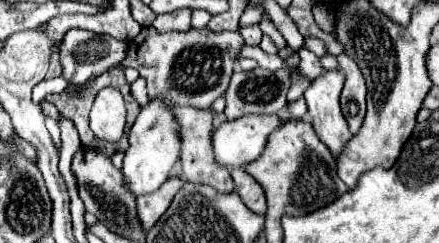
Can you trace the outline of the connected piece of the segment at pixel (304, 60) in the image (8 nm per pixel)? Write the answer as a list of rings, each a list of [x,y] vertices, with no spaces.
[[[301,47],[297,53],[299,53],[300,59],[298,66],[301,67],[303,75],[315,79],[315,77],[319,77],[323,73],[323,67],[321,67],[321,63],[319,63],[315,53],[311,53],[307,47]]]

